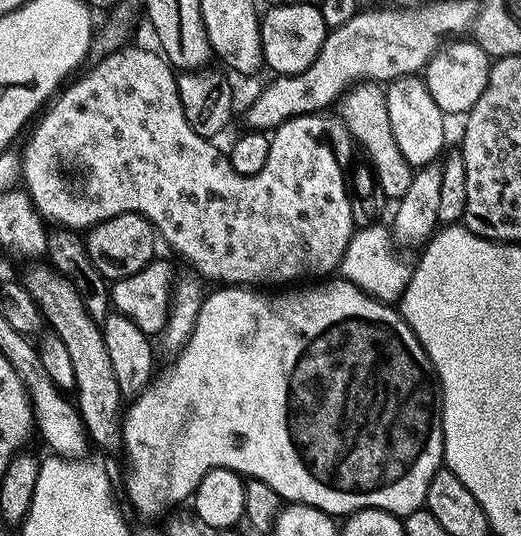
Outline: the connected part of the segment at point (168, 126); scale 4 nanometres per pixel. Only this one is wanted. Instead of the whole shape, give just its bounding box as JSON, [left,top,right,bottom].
[21,46,357,286]

